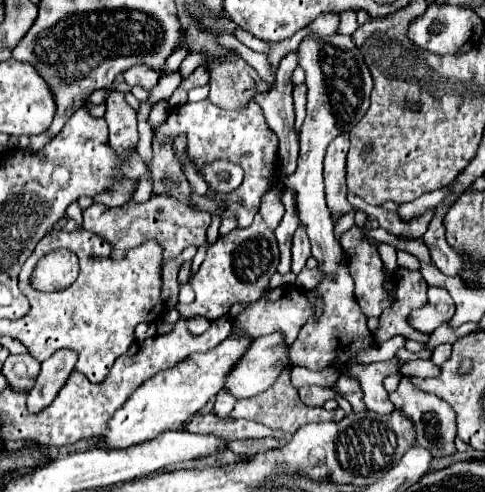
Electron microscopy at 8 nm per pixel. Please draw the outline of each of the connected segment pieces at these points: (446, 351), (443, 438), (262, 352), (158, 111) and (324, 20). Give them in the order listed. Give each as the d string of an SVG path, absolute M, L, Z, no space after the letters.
M445 342L445 344L441 344L441 346L437 346L437 348L435 348L435 352L433 352L433 358L431 358L431 360L433 360L433 364L437 364L437 366L439 366L439 364L443 364L449 356L451 356L451 344L449 344L449 342Z
M405 376L401 380L397 392L393 392L393 404L395 404L395 408L405 418L411 418L413 420L413 430L415 430L415 442L417 442L417 446L427 448L435 460L455 454L455 436L457 436L455 412L453 412L453 408L445 400L441 400L435 394L427 394L423 390L417 390L409 382L409 378Z
M281 334L263 336L251 342L245 350L245 356L233 366L229 372L229 380L225 380L225 388L229 394L237 398L251 398L263 390L267 390L279 376L281 370L289 368L289 348L283 342Z
M157 102L152 107L148 117L151 128L154 129L158 127L161 123L163 123L168 118L171 111L172 108L169 106L168 102Z
M323 14L323 16L319 16L313 24L309 24L307 28L295 32L295 36L297 36L299 40L303 40L303 38L307 36L307 32L311 32L311 34L315 34L315 36L329 36L329 34L335 34L337 26L339 26L339 16Z

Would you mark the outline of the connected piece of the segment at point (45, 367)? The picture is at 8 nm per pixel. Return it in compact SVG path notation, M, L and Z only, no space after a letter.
M57 350L49 360L41 362L41 372L35 380L35 386L29 392L29 410L39 412L47 408L57 392L63 388L69 374L75 370L77 354L73 350Z

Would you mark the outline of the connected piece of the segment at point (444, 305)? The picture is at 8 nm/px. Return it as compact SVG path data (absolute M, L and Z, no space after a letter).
M429 286L427 296L427 304L421 309L412 311L407 322L415 330L432 333L437 326L453 318L455 302L445 288Z

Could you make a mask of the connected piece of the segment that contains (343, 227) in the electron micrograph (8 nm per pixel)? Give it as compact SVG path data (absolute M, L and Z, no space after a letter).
M350 211L346 213L343 217L341 217L334 227L334 235L337 241L339 241L340 235L342 232L350 229L354 223L354 211Z

